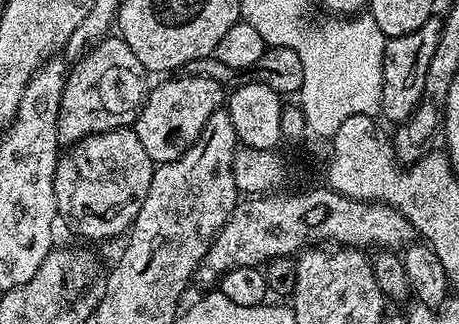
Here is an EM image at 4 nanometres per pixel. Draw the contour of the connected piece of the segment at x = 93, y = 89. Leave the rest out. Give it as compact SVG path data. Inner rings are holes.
M105 37L101 39L100 42L93 43L92 46L85 51L84 56L81 57L81 59L77 59L71 64L70 70L67 72L65 89L61 94L61 112L58 113L58 141L60 144L71 145L77 143L80 139L84 139L88 135L97 135L103 131L117 131L119 127L132 127L133 124L135 124L137 115L140 113L141 107L144 106L146 98L144 78L146 78L146 72L142 65L142 61L138 61L138 57L134 57L133 51L130 50L130 45L126 45L123 39L119 37Z

